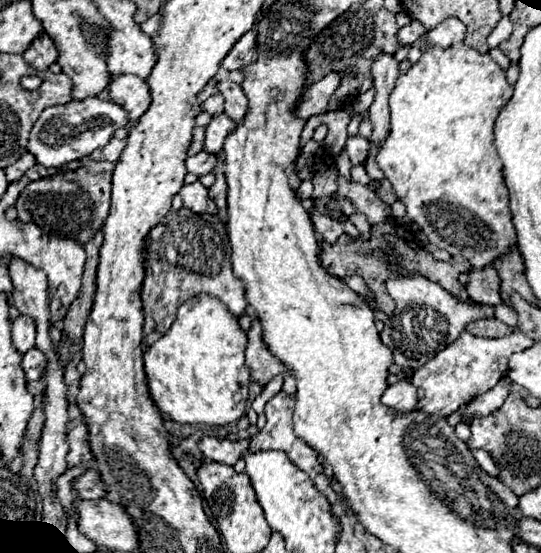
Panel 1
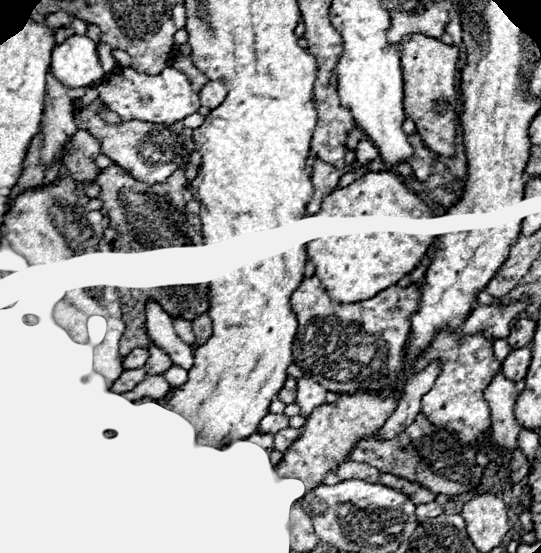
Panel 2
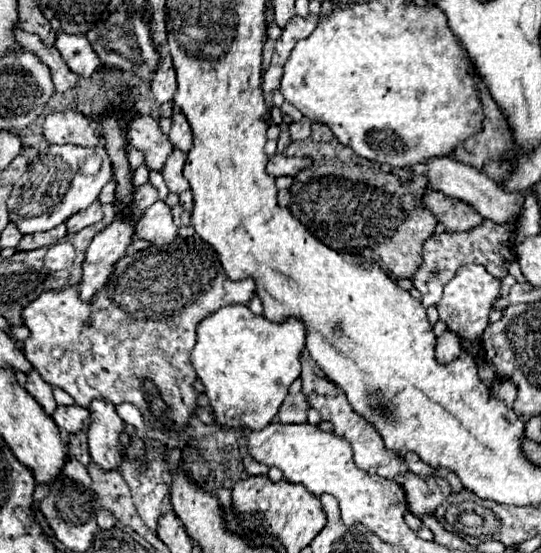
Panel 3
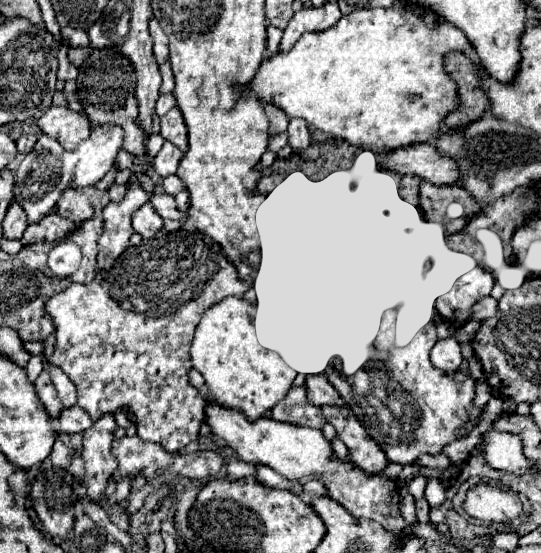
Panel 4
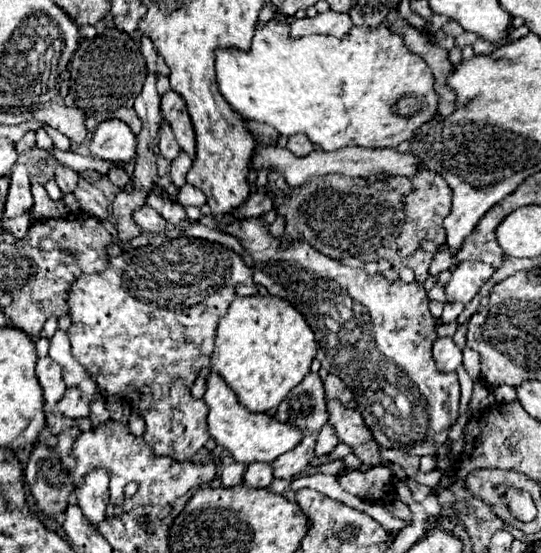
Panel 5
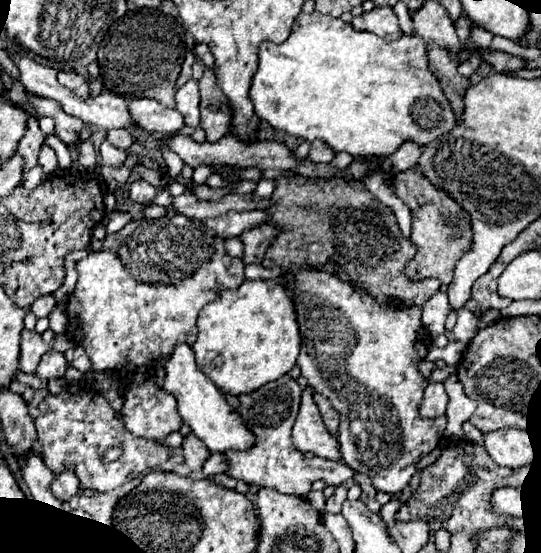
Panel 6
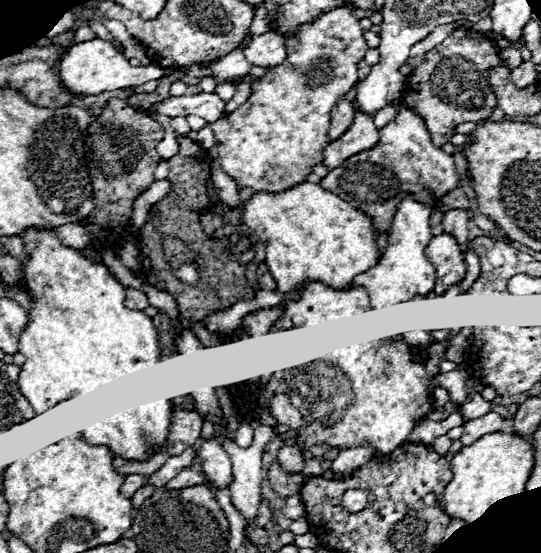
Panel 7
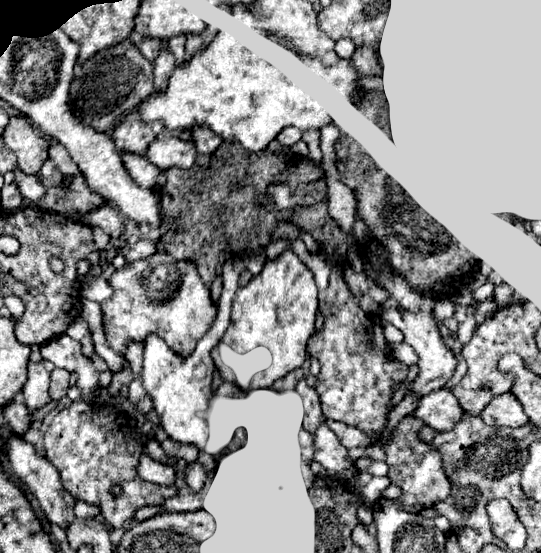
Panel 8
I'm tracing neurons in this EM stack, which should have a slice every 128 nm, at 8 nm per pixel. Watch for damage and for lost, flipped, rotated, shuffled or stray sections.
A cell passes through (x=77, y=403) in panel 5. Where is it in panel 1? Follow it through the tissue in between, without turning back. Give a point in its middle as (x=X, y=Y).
(x=33, y=363)

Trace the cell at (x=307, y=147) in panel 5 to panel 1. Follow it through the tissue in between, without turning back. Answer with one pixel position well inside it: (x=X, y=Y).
(x=358, y=149)

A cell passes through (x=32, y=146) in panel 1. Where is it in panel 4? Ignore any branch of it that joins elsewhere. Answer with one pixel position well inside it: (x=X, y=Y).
(x=48, y=170)

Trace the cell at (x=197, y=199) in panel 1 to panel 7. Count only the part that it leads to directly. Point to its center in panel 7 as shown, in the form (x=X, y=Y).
(x=291, y=457)

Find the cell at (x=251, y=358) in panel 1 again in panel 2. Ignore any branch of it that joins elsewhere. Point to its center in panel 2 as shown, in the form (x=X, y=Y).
(x=324, y=177)

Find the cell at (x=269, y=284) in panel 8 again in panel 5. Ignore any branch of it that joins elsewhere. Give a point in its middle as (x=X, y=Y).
(x=266, y=347)

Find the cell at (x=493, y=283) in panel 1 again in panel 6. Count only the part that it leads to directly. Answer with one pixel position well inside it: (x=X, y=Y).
(x=441, y=229)

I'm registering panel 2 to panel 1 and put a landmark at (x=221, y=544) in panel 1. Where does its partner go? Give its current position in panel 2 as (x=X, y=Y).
(x=460, y=65)

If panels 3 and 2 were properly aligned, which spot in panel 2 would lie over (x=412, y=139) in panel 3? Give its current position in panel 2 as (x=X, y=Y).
(x=70, y=243)

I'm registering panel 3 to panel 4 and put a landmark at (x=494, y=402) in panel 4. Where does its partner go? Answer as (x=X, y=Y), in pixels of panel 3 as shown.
(x=490, y=406)

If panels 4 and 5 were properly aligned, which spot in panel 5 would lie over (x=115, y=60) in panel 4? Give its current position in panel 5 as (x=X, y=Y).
(x=114, y=53)

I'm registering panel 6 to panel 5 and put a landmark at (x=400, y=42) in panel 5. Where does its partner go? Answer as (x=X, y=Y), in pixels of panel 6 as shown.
(x=435, y=52)

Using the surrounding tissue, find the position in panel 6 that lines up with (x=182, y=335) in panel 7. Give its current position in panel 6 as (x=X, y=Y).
(x=264, y=162)

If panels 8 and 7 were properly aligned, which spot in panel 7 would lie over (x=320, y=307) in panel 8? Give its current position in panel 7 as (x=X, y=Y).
(x=248, y=187)

